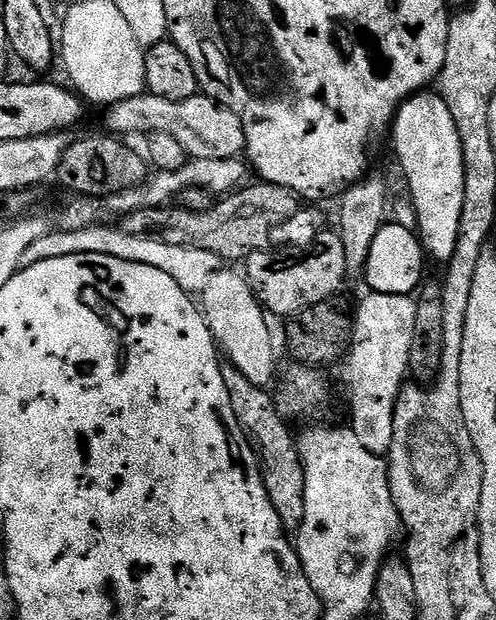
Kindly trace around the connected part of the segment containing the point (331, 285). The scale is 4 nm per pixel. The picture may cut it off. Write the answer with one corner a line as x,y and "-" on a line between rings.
334,230
325,232
304,255
282,259
281,256
273,254
270,250
258,251
248,255
245,260
247,283
271,315
273,313
290,317
318,303
334,300
335,294
342,289
343,282
348,282
345,245

